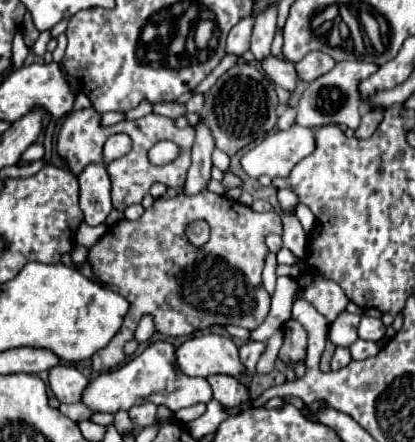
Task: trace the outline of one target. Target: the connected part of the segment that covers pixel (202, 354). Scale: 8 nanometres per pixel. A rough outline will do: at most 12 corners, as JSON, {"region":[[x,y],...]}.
{"region":[[203,334],[175,350],[187,376],[243,374],[229,336]]}

